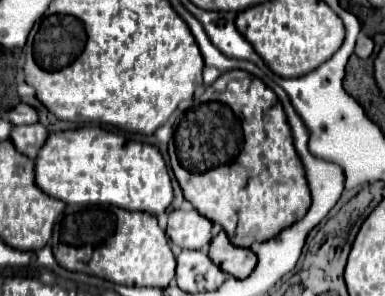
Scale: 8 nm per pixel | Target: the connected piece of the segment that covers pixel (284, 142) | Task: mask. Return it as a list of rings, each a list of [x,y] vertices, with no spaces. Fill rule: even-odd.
[[[245,70],[223,72],[209,88],[205,88],[201,98],[217,98],[217,102],[225,102],[225,106],[191,106],[175,130],[175,154],[185,162],[185,166],[217,166],[217,170],[185,170],[177,158],[171,158],[173,174],[185,200],[189,200],[205,218],[221,224],[233,246],[253,248],[303,218],[311,204],[305,170],[291,142],[291,128],[275,92]],[[241,130],[245,130],[245,146],[241,146]]]

